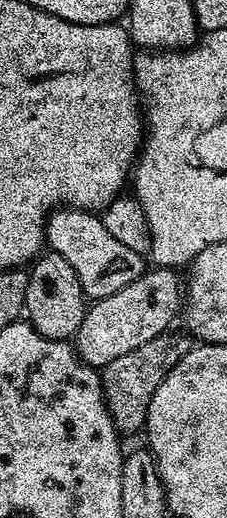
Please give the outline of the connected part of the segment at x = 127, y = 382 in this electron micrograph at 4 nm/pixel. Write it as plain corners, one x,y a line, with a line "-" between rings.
167,332
156,339
148,339
144,347
136,347
136,351
128,351
128,355
120,355
120,359
112,359
101,370
102,399
106,408
110,410
110,418
114,421
114,428
119,434
134,433
143,428
146,423
148,403
160,387
162,380
176,367
179,359
192,347
192,341
185,332

